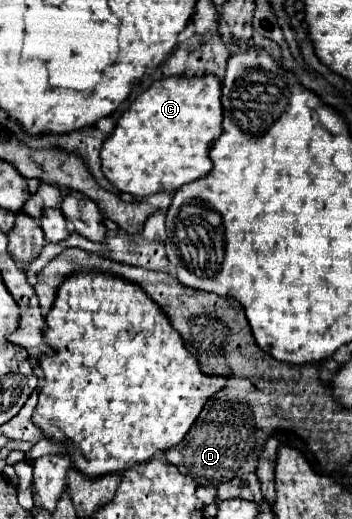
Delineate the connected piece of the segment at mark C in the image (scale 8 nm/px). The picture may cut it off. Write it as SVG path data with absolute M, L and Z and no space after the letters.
M215 75L159 79L133 101L133 105L117 121L113 133L105 139L101 149L103 173L119 191L131 193L137 199L143 199L161 191L173 193L181 185L191 183L213 169L209 149L211 149L211 143L219 139L223 131L221 123L223 123L221 81Z

